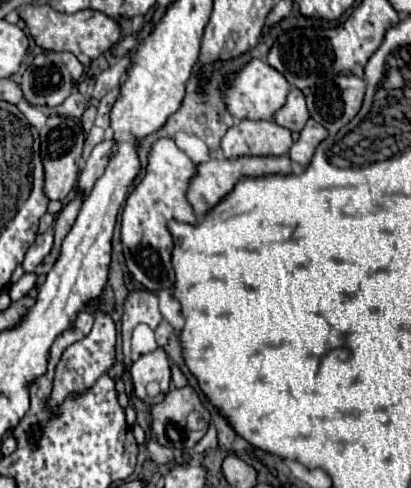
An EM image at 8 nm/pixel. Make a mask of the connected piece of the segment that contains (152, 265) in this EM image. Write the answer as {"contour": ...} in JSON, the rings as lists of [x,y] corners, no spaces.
{"contour":[[[160,138],[152,146],[146,176],[126,200],[126,206],[122,212],[122,246],[124,246],[126,266],[132,272],[132,276],[146,290],[154,294],[162,288],[174,290],[174,284],[176,284],[176,274],[170,260],[174,242],[168,232],[168,222],[172,218],[186,224],[198,222],[186,198],[188,186],[194,180],[194,176],[196,176],[196,164],[174,144],[174,140]]]}

